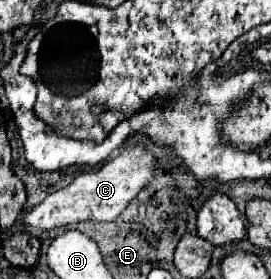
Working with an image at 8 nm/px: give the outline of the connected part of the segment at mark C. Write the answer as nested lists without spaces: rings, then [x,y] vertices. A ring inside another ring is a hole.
[[[136,142],[134,148],[124,148],[116,158],[108,160],[94,172],[80,174],[74,182],[36,204],[26,216],[24,224],[40,230],[52,230],[66,224],[76,224],[82,220],[114,220],[126,208],[126,204],[144,188],[156,174],[156,162],[142,142]]]

